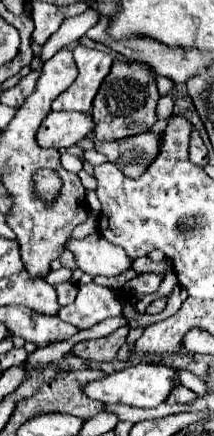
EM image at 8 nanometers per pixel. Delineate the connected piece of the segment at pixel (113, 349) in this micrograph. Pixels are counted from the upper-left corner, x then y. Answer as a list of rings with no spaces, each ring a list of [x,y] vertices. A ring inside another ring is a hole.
[[[118,328],[116,332],[112,332],[106,338],[98,338],[98,340],[82,340],[78,342],[70,352],[82,360],[94,360],[94,362],[110,362],[116,352],[120,350],[120,346],[126,342],[130,328]]]

